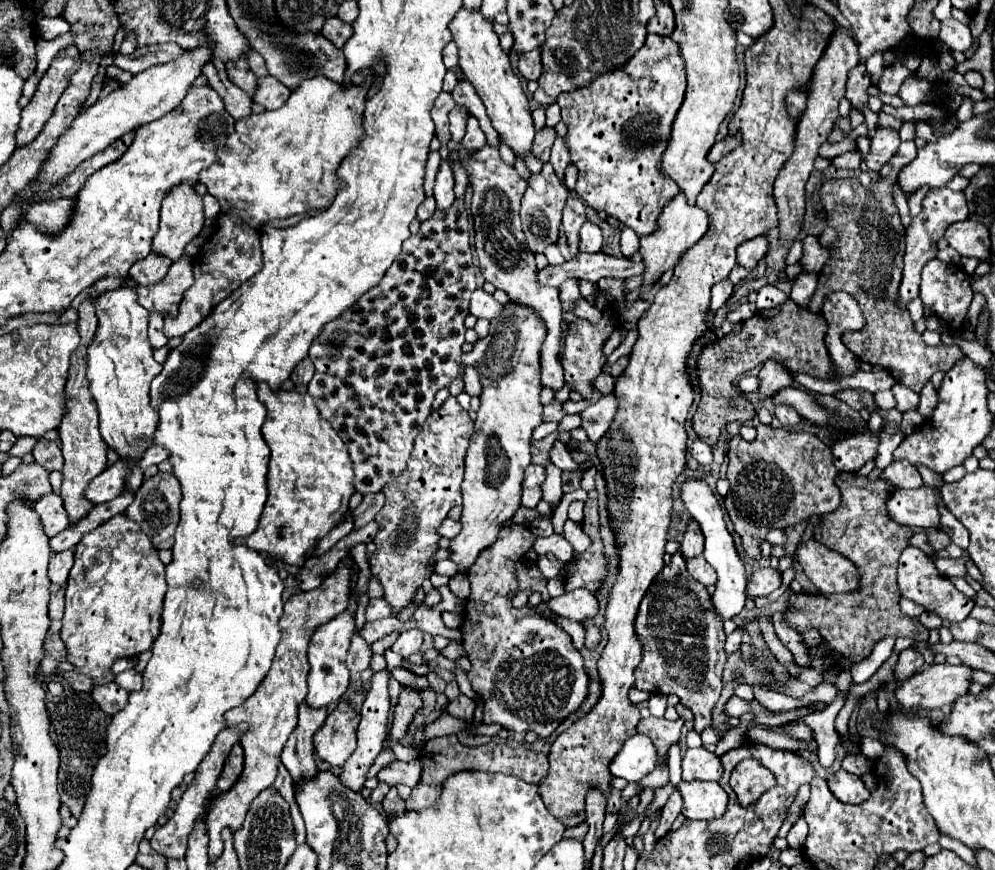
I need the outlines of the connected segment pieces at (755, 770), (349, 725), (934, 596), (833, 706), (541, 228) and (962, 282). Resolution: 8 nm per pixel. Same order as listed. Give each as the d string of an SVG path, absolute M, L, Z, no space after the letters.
M742 760L730 776L730 786L742 806L750 806L752 800L758 800L770 784L774 784L774 774L758 760Z
M340 702L328 714L324 726L316 732L316 754L332 768L340 768L356 750L358 722L360 714L354 708L350 708L348 702Z
M908 546L902 556L900 556L900 566L898 566L898 586L900 586L900 594L920 606L924 606L926 612L934 612L938 614L944 622L952 624L952 622L960 622L964 618L970 616L970 610L974 608L974 600L970 600L968 596L964 596L952 582L950 578L942 576L934 564L928 560L928 556L914 548Z
M838 696L834 702L828 704L826 710L802 716L797 720L798 722L804 722L812 730L812 734L814 734L814 738L818 742L818 760L826 768L832 766L832 762L834 762L834 746L840 744L838 730L834 728L834 718L838 716L842 706L844 706L844 700Z
M544 162L542 172L536 176L530 176L530 180L528 180L528 188L522 198L522 210L520 210L528 250L532 250L534 254L544 252L548 244L558 240L558 226L560 226L560 218L562 218L562 208L566 206L566 198L568 198L568 188L566 188L564 180L558 178L558 174L554 172L550 162Z
M938 258L930 260L922 270L920 298L924 308L944 318L952 330L960 330L972 302L970 276L962 268L948 266Z

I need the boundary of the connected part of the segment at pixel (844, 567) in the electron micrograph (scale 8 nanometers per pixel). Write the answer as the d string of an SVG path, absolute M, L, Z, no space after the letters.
M814 540L796 550L796 560L822 594L856 594L860 590L854 562Z

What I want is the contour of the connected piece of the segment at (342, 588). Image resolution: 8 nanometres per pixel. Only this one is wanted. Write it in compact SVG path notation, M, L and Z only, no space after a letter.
M348 554L346 558L342 558L338 570L328 574L316 590L310 590L310 592L300 590L284 604L284 614L280 618L282 642L276 648L276 658L272 662L270 672L266 674L264 682L260 682L258 690L244 704L240 704L238 708L232 708L226 714L226 722L230 726L240 722L250 722L252 728L240 740L244 748L244 772L240 774L240 780L232 790L228 790L228 794L218 794L212 800L210 814L206 816L206 830L210 836L210 846L214 848L212 850L214 854L218 854L218 846L222 846L220 830L226 826L230 826L232 830L238 830L244 822L244 816L252 800L276 780L282 748L298 724L298 706L306 698L306 676L310 670L310 662L308 662L310 638L316 632L316 626L322 626L324 622L336 618L348 608L348 600L352 594L352 578L354 578L354 558Z

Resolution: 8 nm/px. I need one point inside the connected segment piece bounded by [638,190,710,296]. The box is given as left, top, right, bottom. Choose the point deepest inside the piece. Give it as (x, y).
(680, 224)

